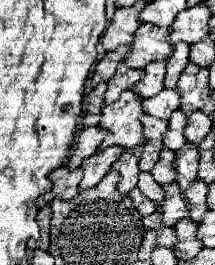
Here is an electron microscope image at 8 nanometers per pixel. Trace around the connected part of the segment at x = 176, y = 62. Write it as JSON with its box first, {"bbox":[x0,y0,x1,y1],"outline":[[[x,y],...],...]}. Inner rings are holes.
{"bbox":[164,42,190,88],"outline":[[[178,42],[174,44],[174,52],[172,56],[166,60],[166,78],[164,78],[164,88],[176,88],[176,82],[182,74],[182,70],[186,68],[188,60],[188,52],[190,46],[186,42]]]}

